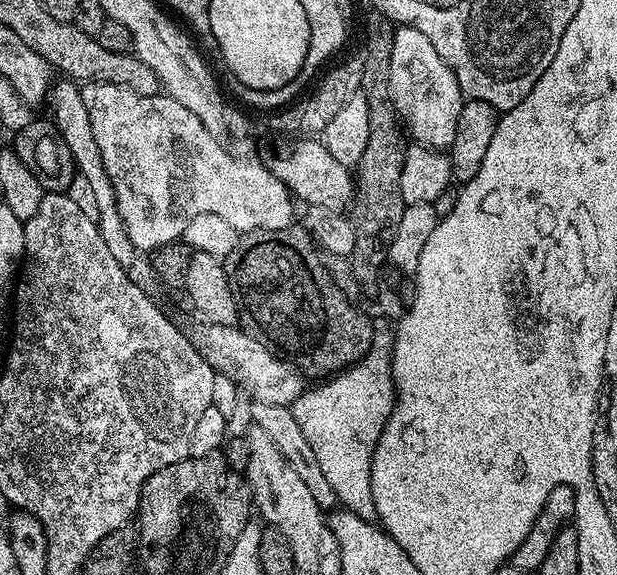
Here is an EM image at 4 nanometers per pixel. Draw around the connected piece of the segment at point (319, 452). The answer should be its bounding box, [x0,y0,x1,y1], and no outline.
[291,322,397,520]

